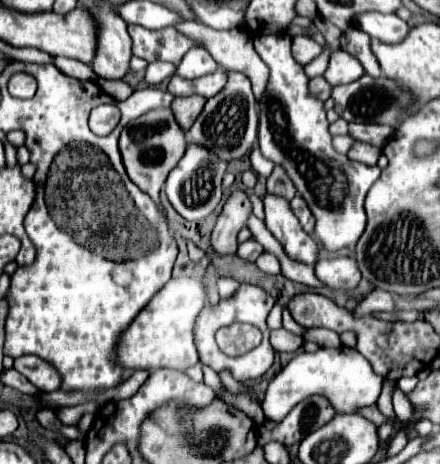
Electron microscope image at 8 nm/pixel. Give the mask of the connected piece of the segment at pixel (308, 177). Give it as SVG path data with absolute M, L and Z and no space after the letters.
M262 35L254 37L254 47L262 61L270 67L270 81L260 99L258 143L264 157L282 165L294 181L298 193L306 199L316 217L314 239L328 251L356 245L366 227L364 197L374 181L380 177L380 167L350 161L332 147L328 121L322 101L308 95L308 77L294 61L290 51L290 35Z

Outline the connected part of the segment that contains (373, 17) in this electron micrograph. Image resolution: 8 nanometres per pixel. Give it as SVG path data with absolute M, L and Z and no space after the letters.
M382 13L358 15L356 25L360 31L368 33L372 39L378 39L388 45L400 43L402 37L406 37L410 31L408 23L402 21L400 17L396 17L394 13L390 13L390 15L382 15Z

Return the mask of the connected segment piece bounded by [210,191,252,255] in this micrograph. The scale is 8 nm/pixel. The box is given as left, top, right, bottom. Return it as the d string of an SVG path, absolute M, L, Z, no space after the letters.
M234 191L230 199L224 203L224 209L210 235L210 247L214 253L218 255L236 253L236 247L238 247L236 235L246 225L246 219L250 213L252 213L252 207L246 191Z

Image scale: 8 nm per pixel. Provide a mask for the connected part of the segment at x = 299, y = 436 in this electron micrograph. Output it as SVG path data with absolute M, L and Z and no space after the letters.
M310 397L298 403L288 413L288 417L282 419L272 431L260 426L257 431L257 445L263 447L269 441L278 441L284 447L290 447L294 443L300 443L304 439L304 433L326 425L334 415L336 411L324 397Z

